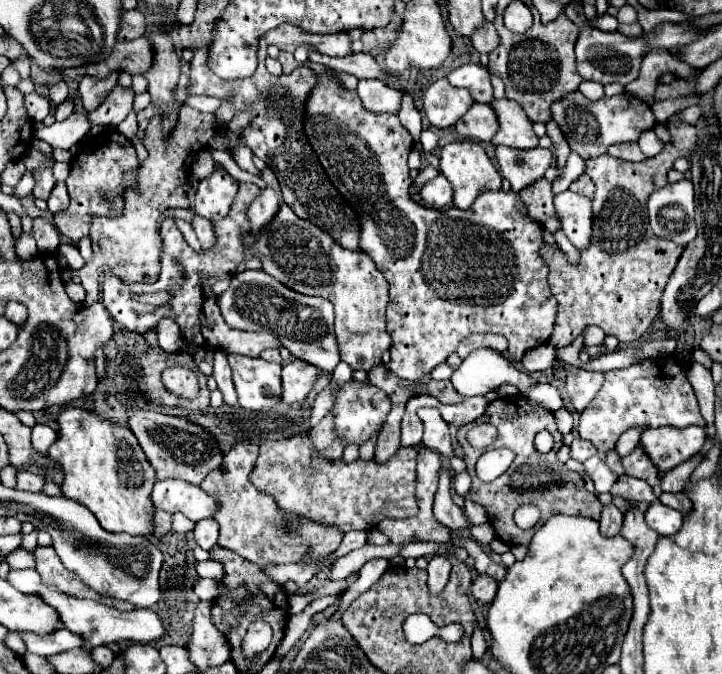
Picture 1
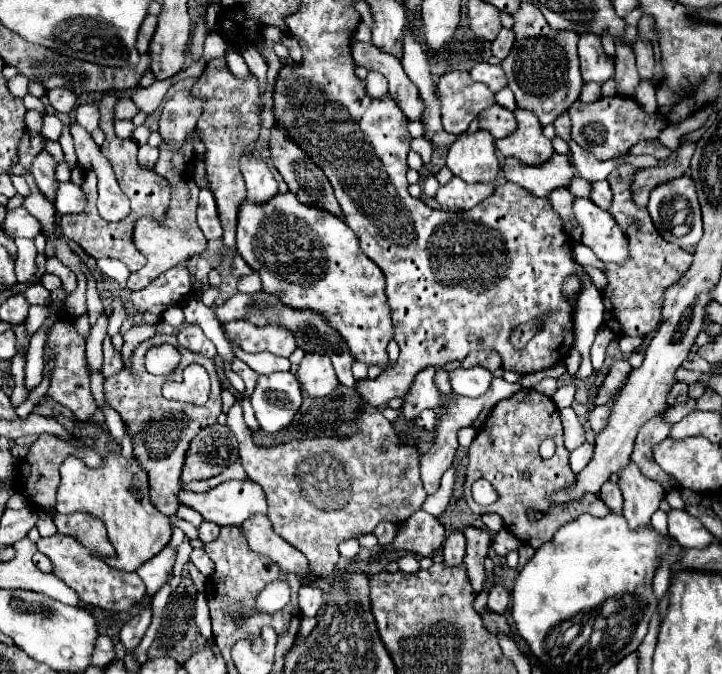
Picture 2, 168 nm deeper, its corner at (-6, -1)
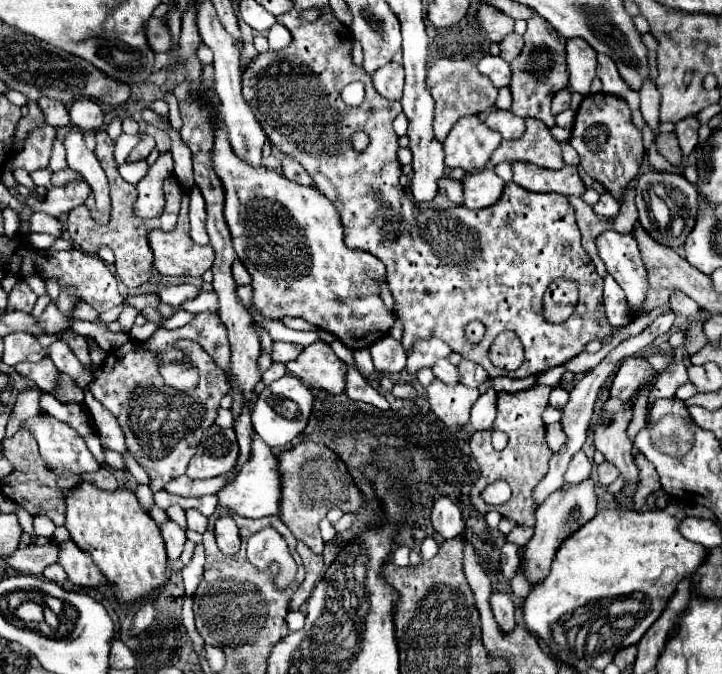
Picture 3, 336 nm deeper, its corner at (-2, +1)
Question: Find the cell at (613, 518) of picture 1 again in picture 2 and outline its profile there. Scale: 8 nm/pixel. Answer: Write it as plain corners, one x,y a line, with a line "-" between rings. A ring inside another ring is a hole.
605,482
601,486
601,492
599,492
601,500
605,502
605,506
613,512
613,514
621,514
623,512
623,496
621,496
621,490
617,484
613,482

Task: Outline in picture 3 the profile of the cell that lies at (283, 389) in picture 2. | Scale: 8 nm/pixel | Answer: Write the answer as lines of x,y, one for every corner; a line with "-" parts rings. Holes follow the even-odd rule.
285,374
281,380
267,386
263,390
263,394
259,394
259,398
253,406
253,414
251,414
253,428
269,448
283,448
305,430
309,416
311,416
311,408
313,408
311,388
305,386
299,378

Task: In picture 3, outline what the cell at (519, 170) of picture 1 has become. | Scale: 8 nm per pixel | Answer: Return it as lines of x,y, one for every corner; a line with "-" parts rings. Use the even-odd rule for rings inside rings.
515,162
513,180
531,192
557,192
565,196
581,196
585,192
585,184
575,166
545,170
529,162

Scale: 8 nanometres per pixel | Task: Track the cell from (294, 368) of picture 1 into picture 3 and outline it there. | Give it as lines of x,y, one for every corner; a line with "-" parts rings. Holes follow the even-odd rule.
313,342
295,360
285,362
285,368
309,388
325,390
331,394
341,394
345,390
347,366
325,342

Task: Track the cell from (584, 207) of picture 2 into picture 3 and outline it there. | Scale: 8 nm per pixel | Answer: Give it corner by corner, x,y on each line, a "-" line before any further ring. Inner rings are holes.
605,232
597,238
597,248
609,274
625,290
631,308
641,310
649,284
635,238
631,234
625,236
619,232

